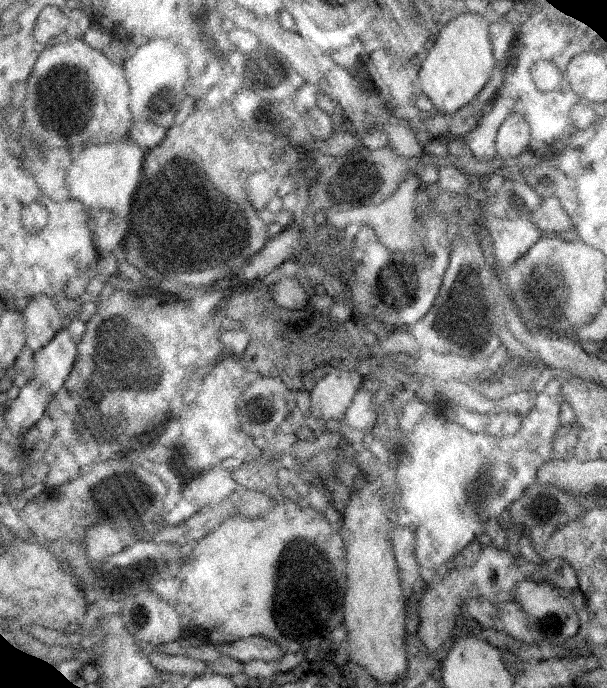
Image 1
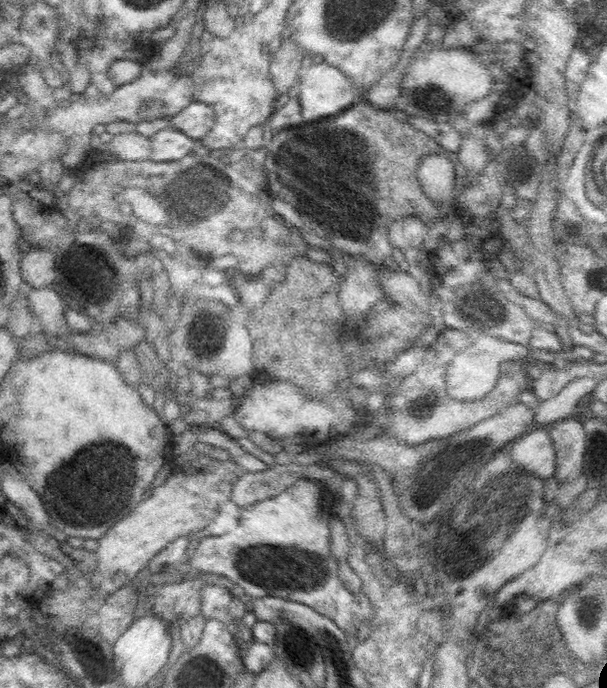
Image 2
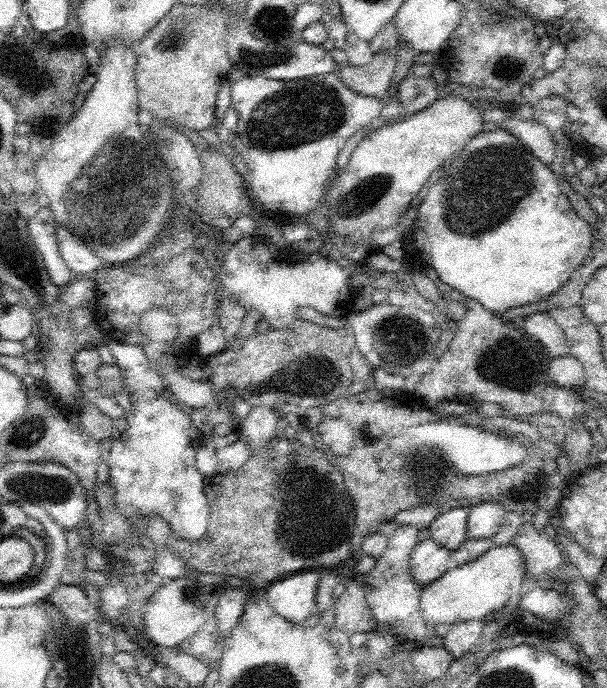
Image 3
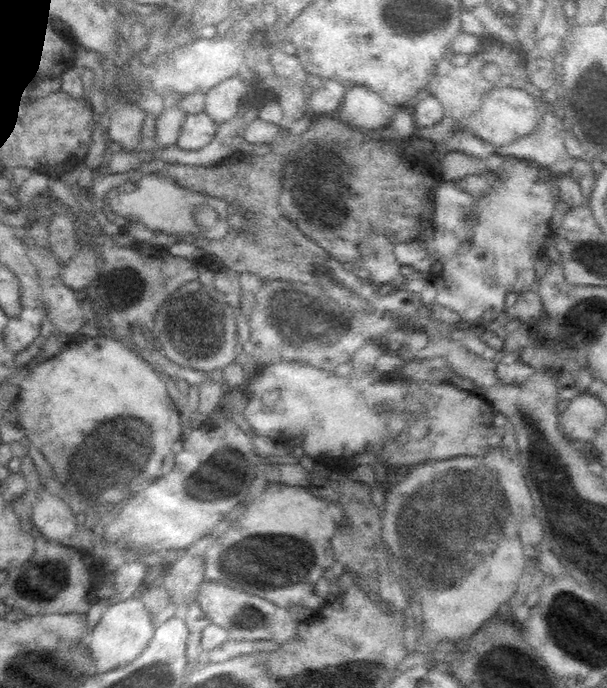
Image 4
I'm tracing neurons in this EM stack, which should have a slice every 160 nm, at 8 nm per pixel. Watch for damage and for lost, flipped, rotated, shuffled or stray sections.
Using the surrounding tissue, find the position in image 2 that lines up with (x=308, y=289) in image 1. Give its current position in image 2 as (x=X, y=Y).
(x=364, y=322)

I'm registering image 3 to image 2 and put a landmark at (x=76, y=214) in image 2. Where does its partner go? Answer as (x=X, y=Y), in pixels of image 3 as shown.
(x=549, y=432)

